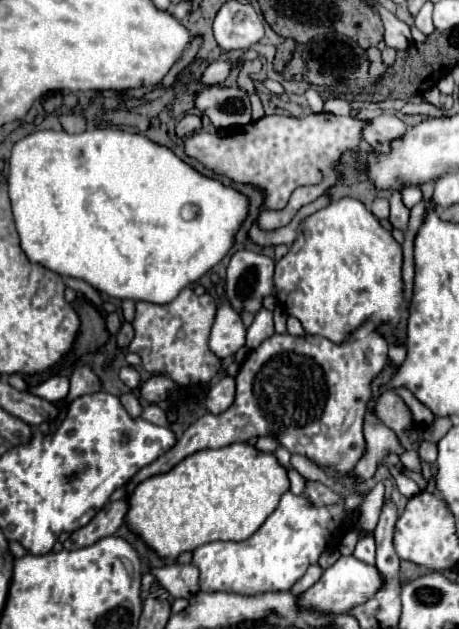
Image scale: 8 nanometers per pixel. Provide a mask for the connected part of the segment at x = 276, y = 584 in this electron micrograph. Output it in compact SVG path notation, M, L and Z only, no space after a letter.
M353 475L335 479L335 487L329 489L323 483L307 481L301 495L285 491L277 509L267 521L245 541L215 541L193 551L191 565L199 569L201 593L267 593L291 589L309 569L315 565L323 551L331 551L339 545L339 539L353 525L353 513L345 507L347 487Z

